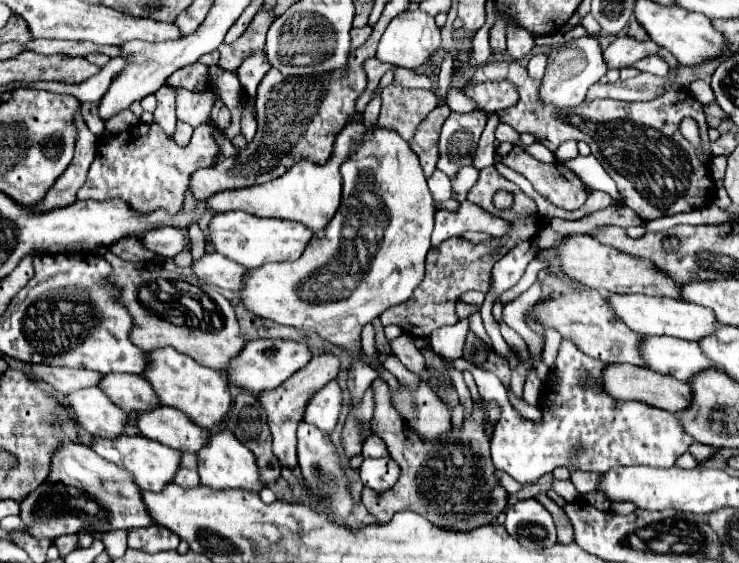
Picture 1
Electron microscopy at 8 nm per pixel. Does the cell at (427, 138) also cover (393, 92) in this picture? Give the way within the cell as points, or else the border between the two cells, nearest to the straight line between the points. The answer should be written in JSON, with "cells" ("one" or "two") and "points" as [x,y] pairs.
{"cells":"two","points":[[408,141],[412,140],[419,124],[429,115],[429,112],[434,110],[439,104]]}

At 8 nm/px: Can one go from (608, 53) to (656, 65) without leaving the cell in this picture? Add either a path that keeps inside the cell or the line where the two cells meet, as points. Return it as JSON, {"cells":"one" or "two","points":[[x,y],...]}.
{"cells":"two","points":[[630,67],[634,66],[637,62],[640,62],[643,58],[646,58],[647,56],[659,55],[666,60],[666,63],[670,66],[670,68]]}

